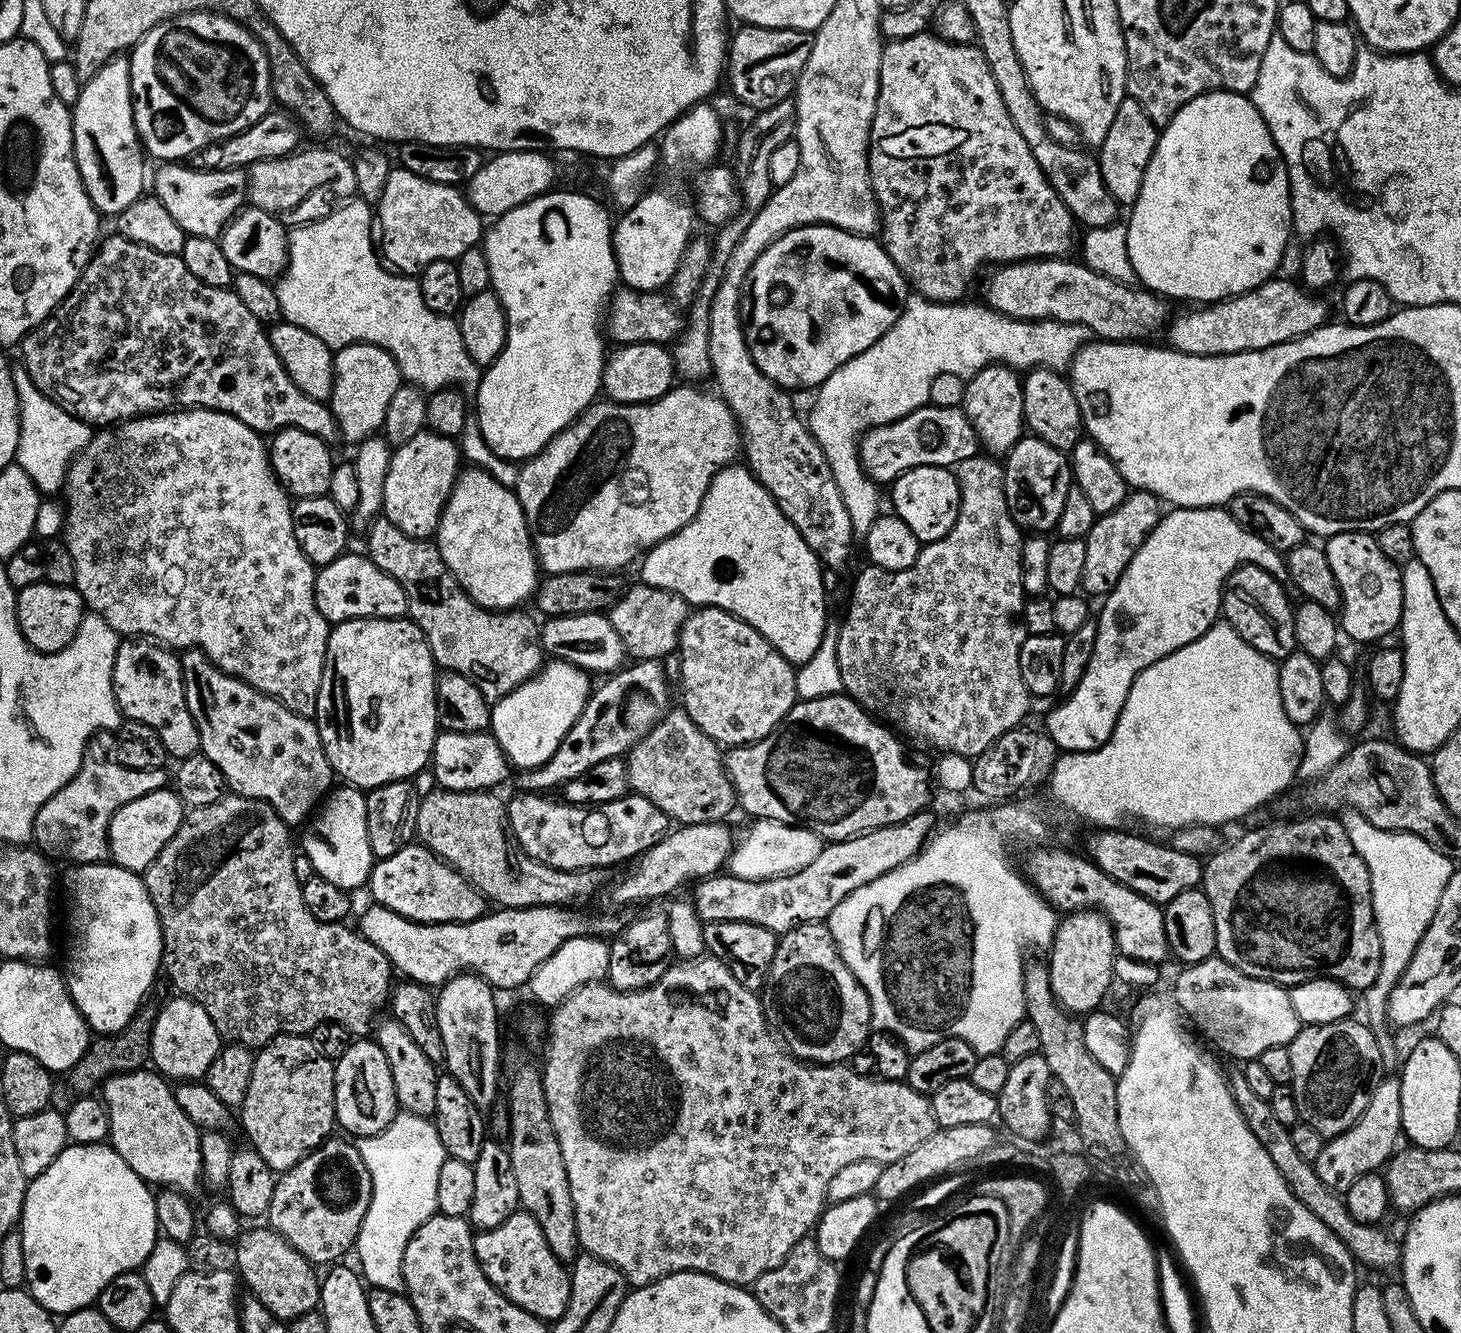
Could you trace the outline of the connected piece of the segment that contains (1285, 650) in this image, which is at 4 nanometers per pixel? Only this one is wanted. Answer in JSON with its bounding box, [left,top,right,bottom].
[1220,564,1297,662]

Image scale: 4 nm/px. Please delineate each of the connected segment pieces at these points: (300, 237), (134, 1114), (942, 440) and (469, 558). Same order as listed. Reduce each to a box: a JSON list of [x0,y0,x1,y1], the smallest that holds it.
[[275,198,482,394],[102,1070,202,1194],[860,406,981,486],[434,466,538,610]]

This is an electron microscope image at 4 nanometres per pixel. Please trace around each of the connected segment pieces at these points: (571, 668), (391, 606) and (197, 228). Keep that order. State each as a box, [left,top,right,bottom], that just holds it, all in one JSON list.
[[490,659,594,770],[316,555,408,625],[154,162,248,239]]

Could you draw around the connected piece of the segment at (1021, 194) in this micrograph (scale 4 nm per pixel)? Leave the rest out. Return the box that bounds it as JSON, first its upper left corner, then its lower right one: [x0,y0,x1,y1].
[868,31,1074,304]

